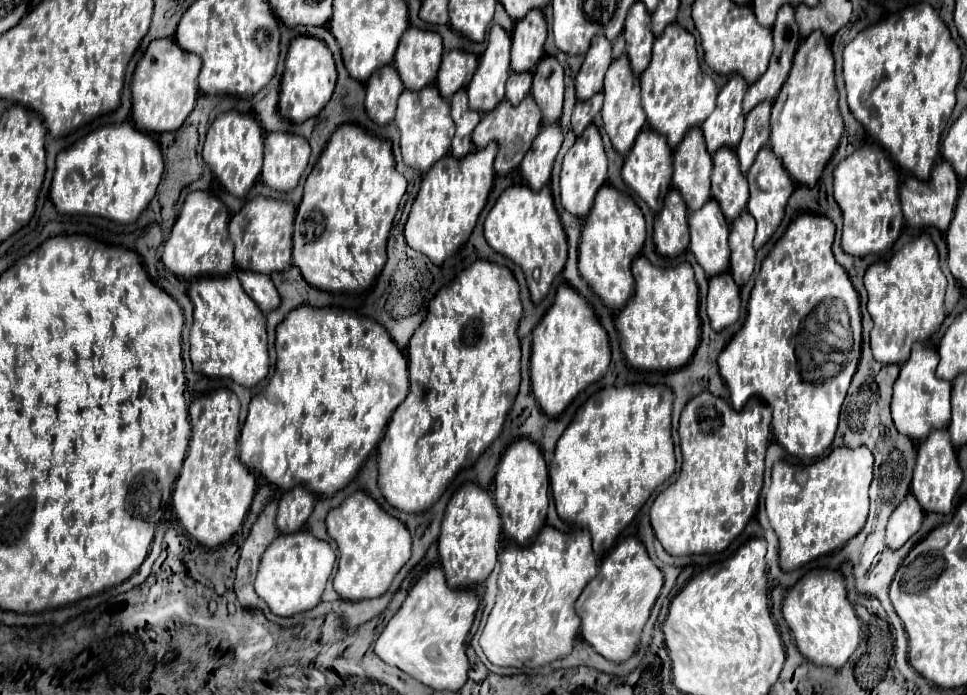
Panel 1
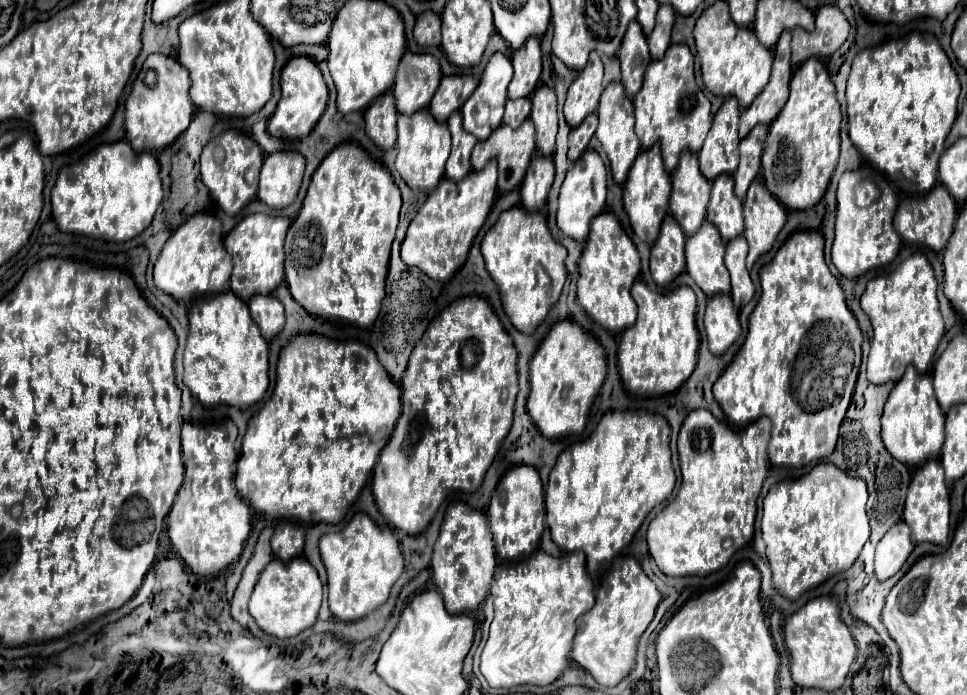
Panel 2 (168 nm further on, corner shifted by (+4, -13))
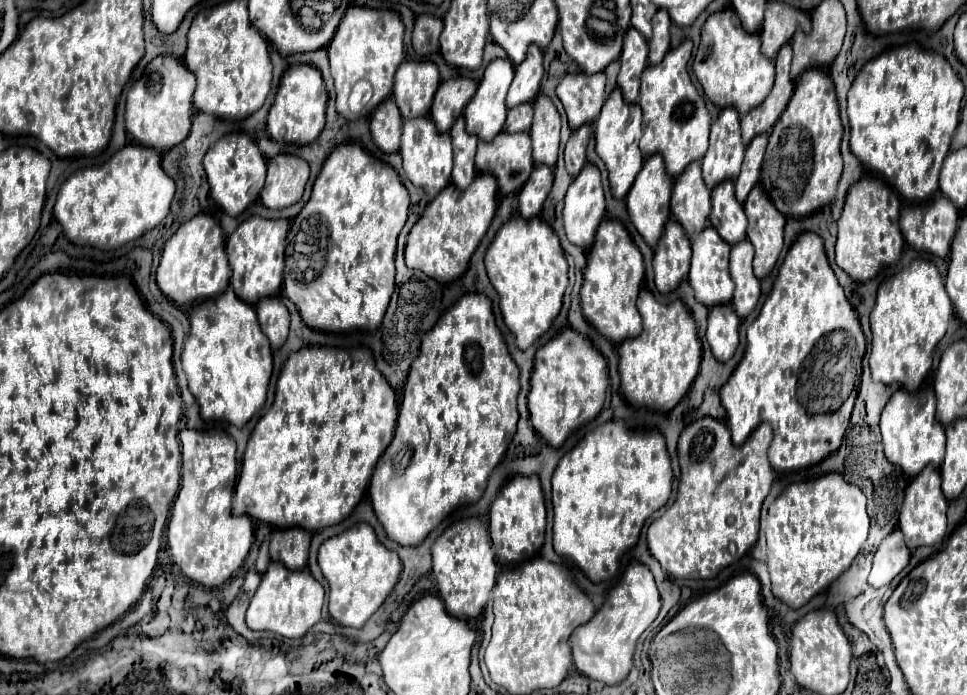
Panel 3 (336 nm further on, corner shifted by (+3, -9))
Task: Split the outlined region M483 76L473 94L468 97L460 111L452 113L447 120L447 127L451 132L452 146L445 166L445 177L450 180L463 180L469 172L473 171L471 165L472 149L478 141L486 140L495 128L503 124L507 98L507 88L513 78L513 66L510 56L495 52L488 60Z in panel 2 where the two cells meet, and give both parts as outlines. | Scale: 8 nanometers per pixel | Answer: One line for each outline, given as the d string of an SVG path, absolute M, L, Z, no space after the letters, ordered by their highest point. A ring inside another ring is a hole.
M495 52L487 64L476 90L468 97L459 111L462 115L463 127L470 134L474 134L479 141L486 140L495 128L503 124L505 104L509 99L507 88L513 78L513 66L508 54Z
M459 111L448 117L447 127L451 132L452 146L445 166L445 177L454 181L463 180L469 172L473 171L471 154L479 140L474 134L465 130Z

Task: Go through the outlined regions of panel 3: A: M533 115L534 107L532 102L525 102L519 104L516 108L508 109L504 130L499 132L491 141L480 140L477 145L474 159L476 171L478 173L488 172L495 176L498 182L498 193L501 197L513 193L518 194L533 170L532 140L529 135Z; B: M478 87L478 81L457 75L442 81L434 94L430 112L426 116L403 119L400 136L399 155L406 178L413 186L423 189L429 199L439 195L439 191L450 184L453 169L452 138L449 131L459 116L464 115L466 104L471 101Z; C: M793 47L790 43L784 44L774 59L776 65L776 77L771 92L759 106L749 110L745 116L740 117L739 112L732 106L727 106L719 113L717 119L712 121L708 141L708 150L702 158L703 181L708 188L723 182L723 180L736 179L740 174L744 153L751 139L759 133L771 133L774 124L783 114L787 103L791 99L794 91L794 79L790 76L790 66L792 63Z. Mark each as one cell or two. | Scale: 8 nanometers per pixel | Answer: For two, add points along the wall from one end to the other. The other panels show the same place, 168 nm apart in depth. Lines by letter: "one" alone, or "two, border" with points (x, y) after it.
A: two, border (504, 130), (511, 133), (528, 131)
B: two, border (427, 115), (439, 131), (448, 131)
C: two, border (740, 117), (739, 130), (745, 147)

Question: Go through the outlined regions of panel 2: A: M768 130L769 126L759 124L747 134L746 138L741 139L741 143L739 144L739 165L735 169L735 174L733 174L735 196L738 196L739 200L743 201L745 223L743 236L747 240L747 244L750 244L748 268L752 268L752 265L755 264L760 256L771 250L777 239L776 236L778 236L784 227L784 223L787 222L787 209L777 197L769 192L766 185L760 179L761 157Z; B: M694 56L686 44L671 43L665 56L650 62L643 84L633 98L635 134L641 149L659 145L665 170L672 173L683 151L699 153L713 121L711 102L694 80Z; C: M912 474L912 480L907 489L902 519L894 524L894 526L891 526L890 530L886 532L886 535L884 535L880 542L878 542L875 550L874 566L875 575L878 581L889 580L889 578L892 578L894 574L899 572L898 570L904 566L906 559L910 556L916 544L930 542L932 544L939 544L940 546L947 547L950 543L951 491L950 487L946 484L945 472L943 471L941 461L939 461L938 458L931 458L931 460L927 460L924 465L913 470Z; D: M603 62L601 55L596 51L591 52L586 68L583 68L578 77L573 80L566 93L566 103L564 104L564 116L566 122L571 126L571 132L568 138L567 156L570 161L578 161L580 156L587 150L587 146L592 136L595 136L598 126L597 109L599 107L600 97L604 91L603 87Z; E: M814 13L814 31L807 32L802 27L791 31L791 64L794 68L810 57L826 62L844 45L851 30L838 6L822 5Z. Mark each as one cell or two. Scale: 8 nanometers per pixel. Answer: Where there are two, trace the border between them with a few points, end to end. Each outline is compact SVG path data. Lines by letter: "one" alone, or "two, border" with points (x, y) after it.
A: two, border (759, 178), (748, 187), (743, 200)
B: one
C: two, border (901, 521), (909, 527), (911, 541), (915, 544)
D: two, border (596, 113), (590, 113), (576, 127), (571, 129)
E: one

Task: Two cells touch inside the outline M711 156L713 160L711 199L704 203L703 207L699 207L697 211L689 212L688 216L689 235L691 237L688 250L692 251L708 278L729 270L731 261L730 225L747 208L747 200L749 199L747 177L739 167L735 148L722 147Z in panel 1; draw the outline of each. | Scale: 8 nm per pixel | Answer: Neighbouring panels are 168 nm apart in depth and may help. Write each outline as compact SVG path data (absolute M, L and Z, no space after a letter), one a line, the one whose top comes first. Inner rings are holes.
M722 147L711 154L713 170L711 176L711 199L721 207L728 222L734 222L747 208L749 186L747 177L739 167L735 148Z
M710 199L697 211L689 212L691 241L688 250L692 251L708 278L730 268L730 225L715 199Z

